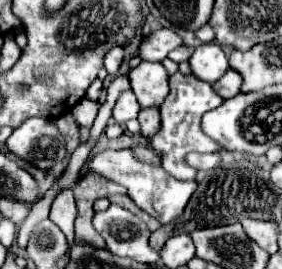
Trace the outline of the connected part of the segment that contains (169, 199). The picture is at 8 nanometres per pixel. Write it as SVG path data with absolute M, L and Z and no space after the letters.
M121 149L121 151L101 151L97 153L87 167L83 167L81 173L93 171L99 173L123 187L129 189L129 197L135 201L135 205L155 219L159 219L163 225L171 223L181 217L187 201L197 189L197 181L179 181L179 179L169 179L167 173L163 173L161 167L153 167L149 163L139 161L131 149Z

